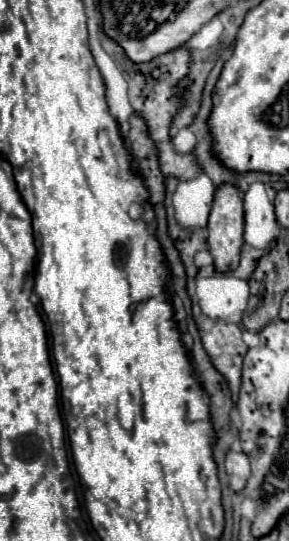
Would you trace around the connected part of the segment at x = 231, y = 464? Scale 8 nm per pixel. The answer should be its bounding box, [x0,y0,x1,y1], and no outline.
[226,451,250,491]

